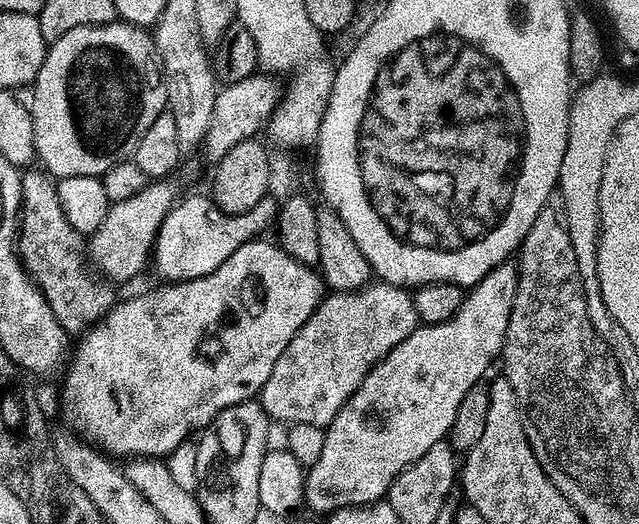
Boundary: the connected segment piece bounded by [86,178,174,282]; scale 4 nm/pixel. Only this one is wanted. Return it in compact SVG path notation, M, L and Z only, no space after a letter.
M164 178L149 182L134 198L109 207L106 220L93 232L86 244L86 256L91 267L109 282L132 280L144 267L149 267L152 249L156 247L156 235L171 210L174 197L169 181Z

